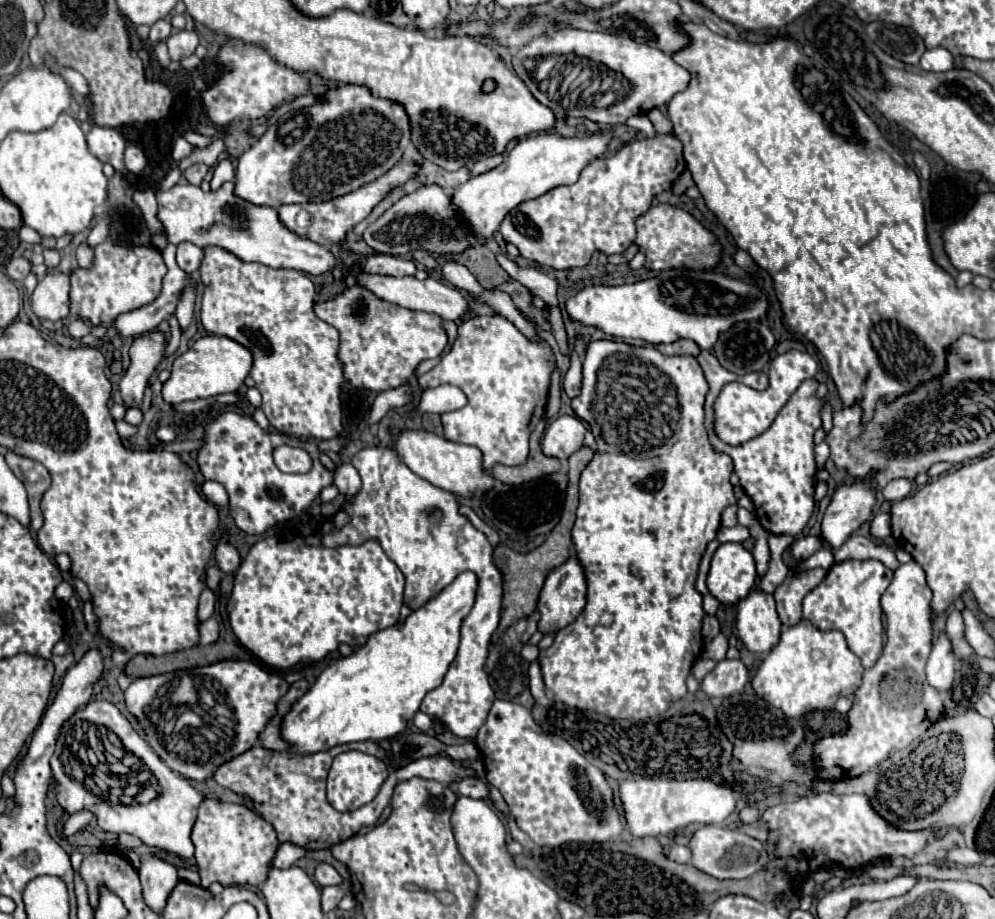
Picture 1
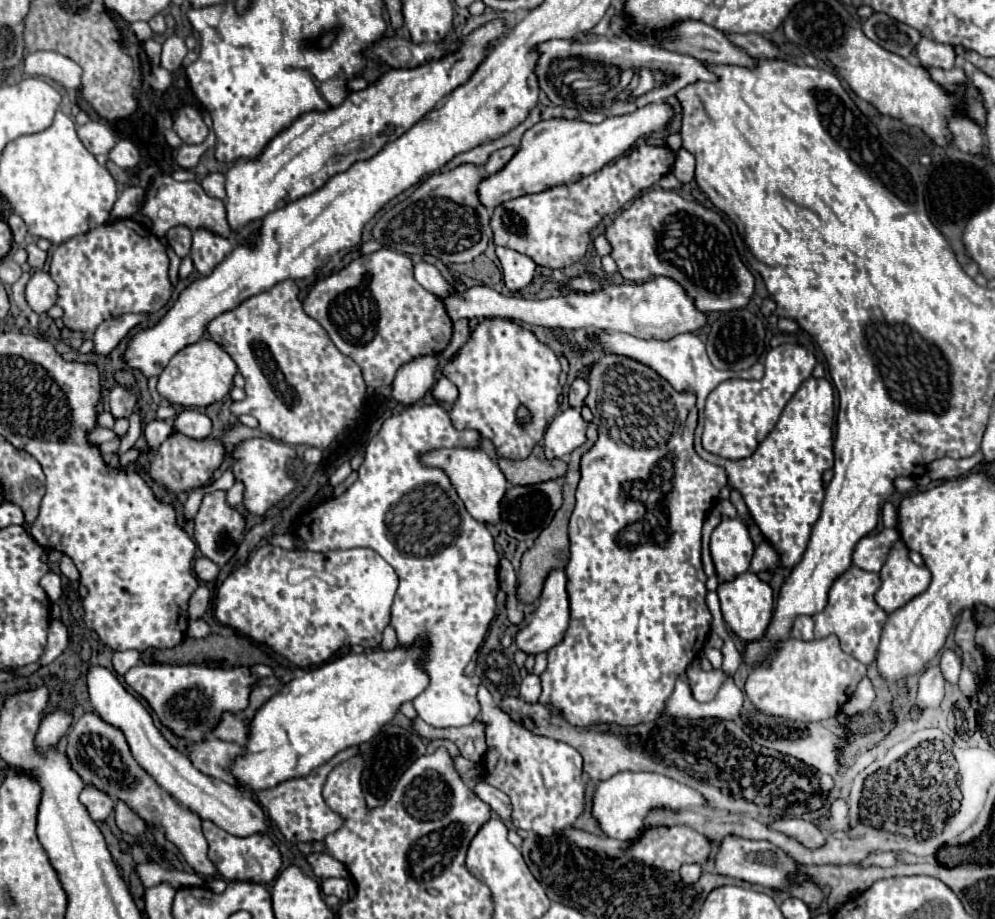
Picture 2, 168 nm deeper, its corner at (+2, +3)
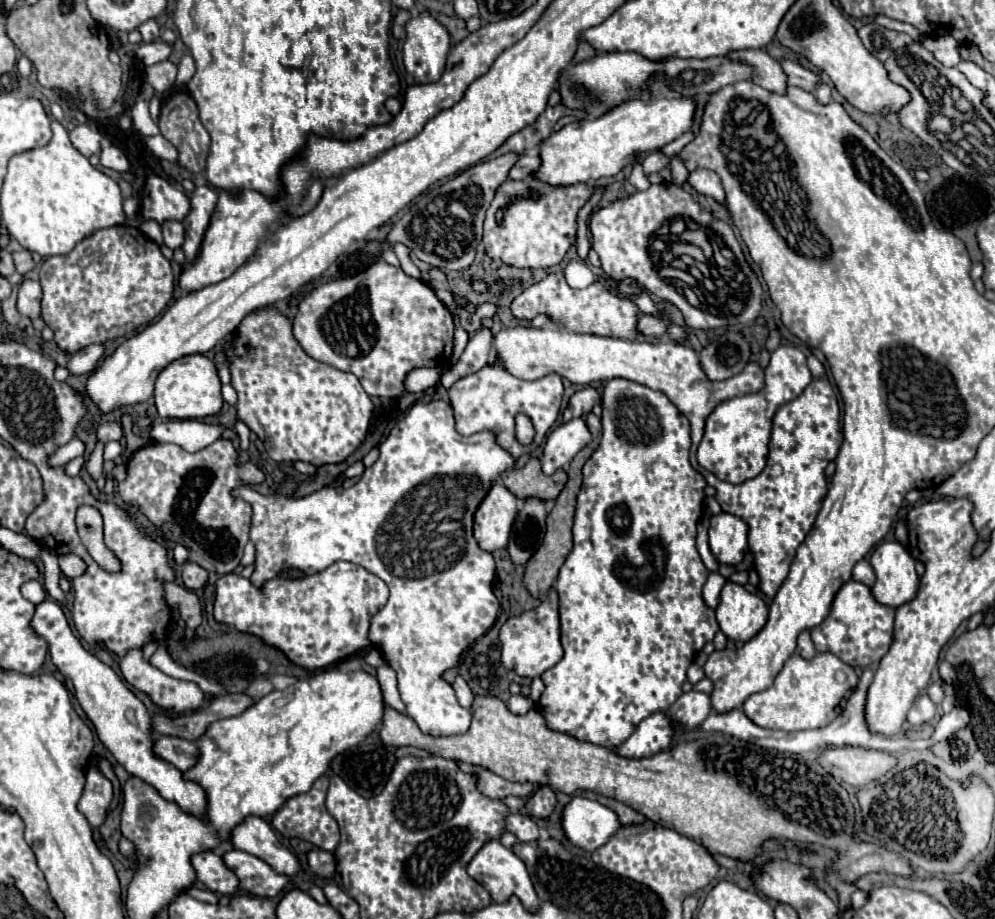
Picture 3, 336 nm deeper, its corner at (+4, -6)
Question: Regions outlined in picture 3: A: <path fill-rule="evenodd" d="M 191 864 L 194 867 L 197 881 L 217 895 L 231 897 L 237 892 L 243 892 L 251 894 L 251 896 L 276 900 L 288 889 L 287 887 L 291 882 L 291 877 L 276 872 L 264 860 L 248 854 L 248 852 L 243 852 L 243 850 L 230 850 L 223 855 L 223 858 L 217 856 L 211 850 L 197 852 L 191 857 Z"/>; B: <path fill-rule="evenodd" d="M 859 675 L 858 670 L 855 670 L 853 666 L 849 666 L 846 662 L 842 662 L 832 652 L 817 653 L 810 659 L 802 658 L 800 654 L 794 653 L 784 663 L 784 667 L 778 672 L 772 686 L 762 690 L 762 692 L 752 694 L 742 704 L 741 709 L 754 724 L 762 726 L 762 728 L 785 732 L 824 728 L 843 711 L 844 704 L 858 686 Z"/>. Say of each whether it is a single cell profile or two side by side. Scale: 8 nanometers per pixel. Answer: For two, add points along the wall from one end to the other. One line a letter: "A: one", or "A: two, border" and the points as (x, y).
A: two, border (223, 858), (223, 863), (238, 880), (239, 891)
B: one

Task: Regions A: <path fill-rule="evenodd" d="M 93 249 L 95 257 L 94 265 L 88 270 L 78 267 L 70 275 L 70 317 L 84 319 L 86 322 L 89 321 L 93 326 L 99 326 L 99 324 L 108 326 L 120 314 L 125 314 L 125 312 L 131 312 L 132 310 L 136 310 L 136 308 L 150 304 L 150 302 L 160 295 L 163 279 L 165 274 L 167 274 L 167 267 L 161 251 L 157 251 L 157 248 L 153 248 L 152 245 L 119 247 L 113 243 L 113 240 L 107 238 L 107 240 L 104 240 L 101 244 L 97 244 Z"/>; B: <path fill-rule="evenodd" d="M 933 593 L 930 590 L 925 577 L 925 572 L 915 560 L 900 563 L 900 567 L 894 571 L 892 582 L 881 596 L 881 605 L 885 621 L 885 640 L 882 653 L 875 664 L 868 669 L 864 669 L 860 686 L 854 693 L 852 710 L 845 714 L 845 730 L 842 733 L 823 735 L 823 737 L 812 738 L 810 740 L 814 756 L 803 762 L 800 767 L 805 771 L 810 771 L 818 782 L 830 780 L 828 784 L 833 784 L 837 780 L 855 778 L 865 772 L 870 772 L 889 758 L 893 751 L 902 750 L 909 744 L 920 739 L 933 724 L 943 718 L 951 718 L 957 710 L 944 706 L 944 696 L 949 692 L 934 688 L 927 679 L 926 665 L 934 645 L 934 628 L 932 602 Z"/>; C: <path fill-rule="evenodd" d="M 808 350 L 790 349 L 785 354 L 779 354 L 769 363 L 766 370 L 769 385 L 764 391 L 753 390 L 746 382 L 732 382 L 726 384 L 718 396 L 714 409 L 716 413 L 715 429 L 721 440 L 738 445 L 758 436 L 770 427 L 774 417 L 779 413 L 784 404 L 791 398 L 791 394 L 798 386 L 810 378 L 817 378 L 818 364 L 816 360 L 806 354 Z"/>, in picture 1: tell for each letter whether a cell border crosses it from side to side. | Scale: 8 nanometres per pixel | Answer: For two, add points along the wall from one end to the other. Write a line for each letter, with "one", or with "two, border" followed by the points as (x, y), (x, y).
A: one
B: one
C: one

